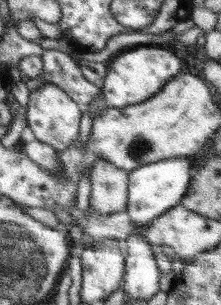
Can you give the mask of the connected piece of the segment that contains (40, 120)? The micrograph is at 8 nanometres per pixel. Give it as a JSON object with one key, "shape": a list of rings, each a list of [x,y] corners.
{"shape":[[[43,84],[37,90],[32,90],[27,109],[28,127],[33,131],[35,138],[50,144],[57,152],[66,151],[78,141],[82,107],[57,85]]]}

